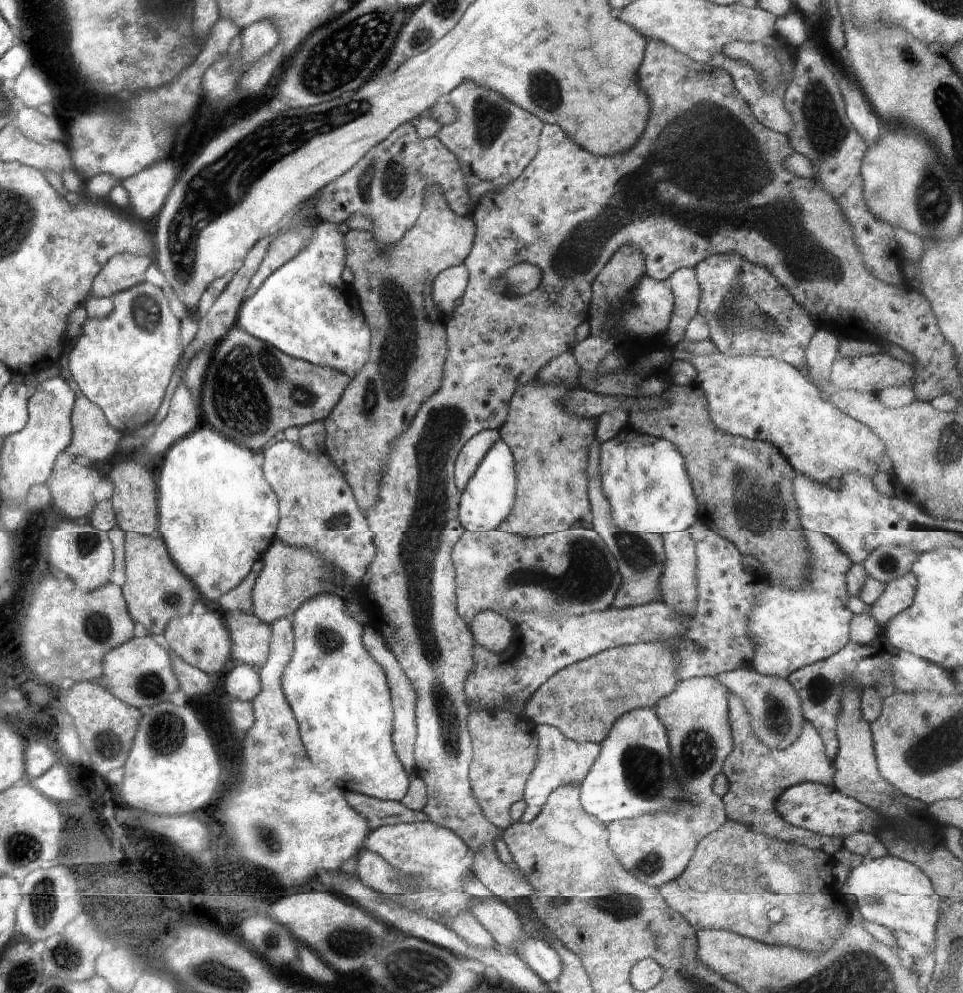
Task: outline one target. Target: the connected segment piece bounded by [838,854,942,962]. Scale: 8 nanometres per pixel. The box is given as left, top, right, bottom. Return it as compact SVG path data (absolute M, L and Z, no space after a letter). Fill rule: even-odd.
M890 854L882 858L864 857L860 864L851 868L848 878L838 890L844 896L852 895L855 904L862 904L858 908L862 910L864 921L882 925L896 934L900 950L908 962L923 958L924 950L926 954L932 952L942 901L932 888L930 878L917 865ZM916 954L920 954L920 958Z

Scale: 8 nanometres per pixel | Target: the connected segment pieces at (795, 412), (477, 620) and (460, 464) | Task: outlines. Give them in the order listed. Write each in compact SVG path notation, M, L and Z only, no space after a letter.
M718 350L714 352L708 356L684 356L683 360L690 362L696 368L698 372L696 384L706 394L710 416L720 430L732 434L734 438L770 442L772 446L778 448L796 473L806 476L808 480L824 488L829 488L828 484L832 480L840 481L842 474L846 472L860 472L864 476L872 476L876 472L876 458L880 454L886 454L884 442L878 440L868 426L848 416L846 412L841 412L828 400L823 400L818 388L795 366L776 357L748 354L732 358L732 356L722 356Z
M486 610L474 616L469 629L475 643L486 648L488 652L505 652L514 634L511 622L493 610Z
M488 429L478 432L476 436L471 436L470 440L464 444L464 448L460 450L456 462L454 462L454 484L458 488L458 492L462 492L466 483L472 478L486 452L490 452L490 448L502 440L499 429Z

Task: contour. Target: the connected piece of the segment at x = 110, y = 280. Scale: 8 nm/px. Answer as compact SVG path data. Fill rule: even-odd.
M134 254L113 256L93 280L92 294L96 294L98 298L112 298L118 292L142 284L150 264L152 260L149 256L134 256Z

